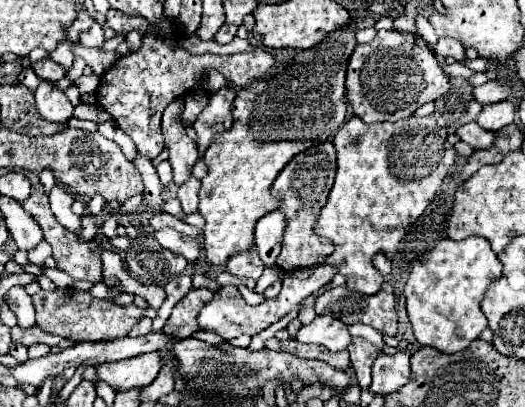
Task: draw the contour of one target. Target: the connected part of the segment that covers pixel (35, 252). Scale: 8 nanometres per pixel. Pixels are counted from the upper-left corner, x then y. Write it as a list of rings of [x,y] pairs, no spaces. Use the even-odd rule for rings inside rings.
[[[42,241],[38,247],[34,247],[34,249],[28,253],[28,259],[30,259],[34,265],[44,265],[44,261],[51,255],[51,246],[46,241]]]

